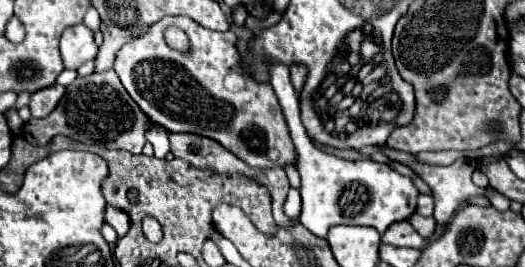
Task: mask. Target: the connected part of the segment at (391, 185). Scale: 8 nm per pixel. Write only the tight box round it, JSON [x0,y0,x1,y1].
[270,65,420,237]

